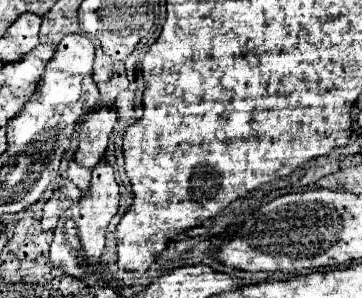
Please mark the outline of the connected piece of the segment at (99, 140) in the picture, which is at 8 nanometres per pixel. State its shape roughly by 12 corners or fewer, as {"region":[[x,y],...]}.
{"region":[[101,106],[79,130],[75,162],[103,158],[117,116]]}

